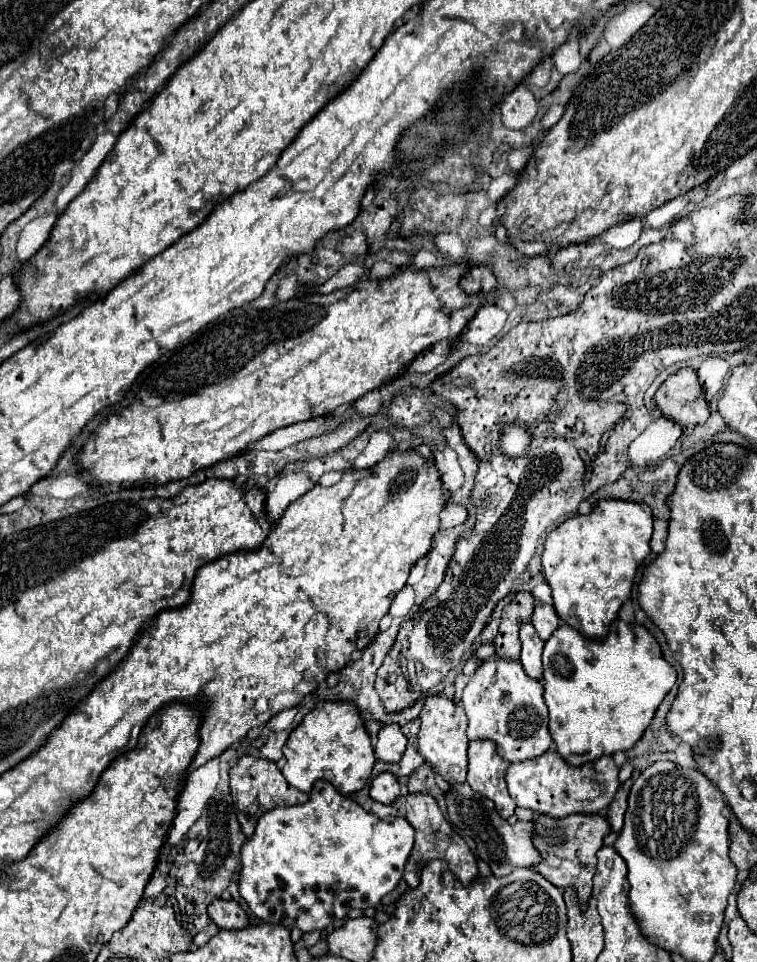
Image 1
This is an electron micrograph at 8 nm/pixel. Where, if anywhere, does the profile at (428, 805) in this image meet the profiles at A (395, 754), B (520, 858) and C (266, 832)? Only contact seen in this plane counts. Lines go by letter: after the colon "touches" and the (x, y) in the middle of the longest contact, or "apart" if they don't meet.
A: apart
B: touches (452, 825)
C: touches (409, 825)

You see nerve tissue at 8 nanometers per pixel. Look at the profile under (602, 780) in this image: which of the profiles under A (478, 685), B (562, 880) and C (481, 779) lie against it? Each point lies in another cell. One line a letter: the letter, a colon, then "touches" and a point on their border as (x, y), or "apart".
A: touches (532, 758)
B: touches (570, 814)
C: touches (507, 786)

